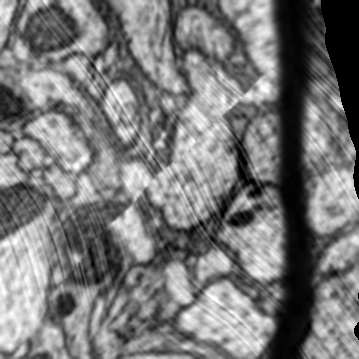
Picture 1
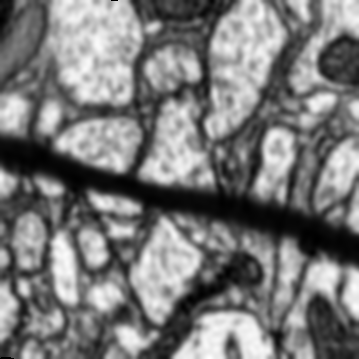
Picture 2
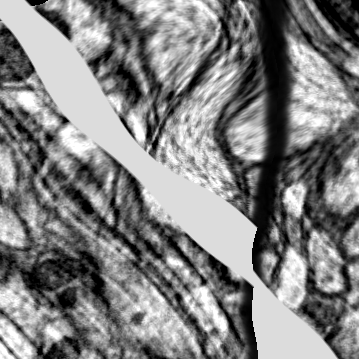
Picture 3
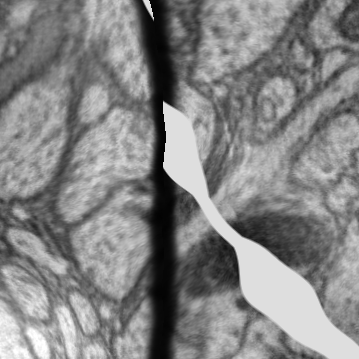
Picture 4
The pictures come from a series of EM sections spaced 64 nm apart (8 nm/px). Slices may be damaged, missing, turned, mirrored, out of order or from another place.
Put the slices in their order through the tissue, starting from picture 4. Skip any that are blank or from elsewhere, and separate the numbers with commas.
4, 1, 2, 3

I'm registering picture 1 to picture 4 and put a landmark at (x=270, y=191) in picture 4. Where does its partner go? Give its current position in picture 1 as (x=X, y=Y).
(x=113, y=181)

